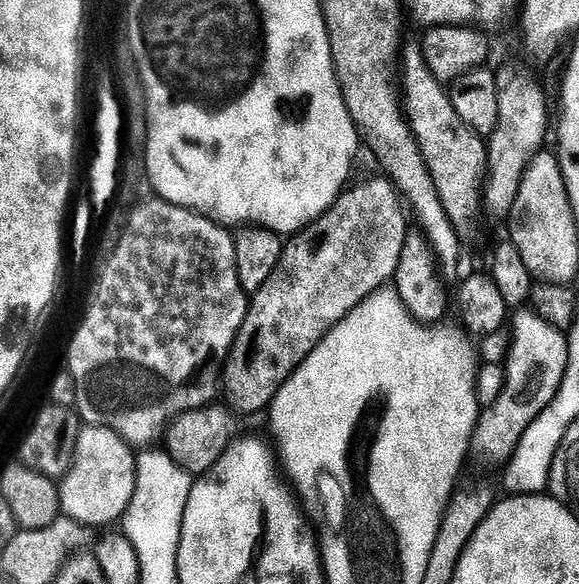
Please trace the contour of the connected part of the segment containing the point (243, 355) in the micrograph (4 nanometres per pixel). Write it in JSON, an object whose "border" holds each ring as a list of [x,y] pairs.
{"border":[[[386,177],[375,178],[369,180],[355,188],[342,191],[337,202],[327,211],[321,218],[317,218],[311,225],[306,226],[304,230],[292,235],[285,242],[285,251],[279,260],[279,268],[275,268],[275,272],[271,272],[271,280],[267,280],[267,284],[263,284],[263,288],[259,288],[259,292],[255,292],[249,299],[249,311],[243,320],[243,328],[239,328],[237,339],[233,341],[233,346],[229,350],[229,356],[223,363],[223,398],[227,401],[228,409],[234,415],[241,414],[257,414],[268,411],[273,404],[273,397],[281,391],[281,385],[293,375],[294,370],[304,362],[307,355],[324,340],[338,324],[344,320],[363,300],[367,300],[367,296],[371,296],[375,291],[388,287],[390,283],[396,279],[397,269],[399,268],[399,260],[405,251],[405,241],[411,233],[411,222],[405,219],[403,212],[403,202],[400,195],[396,191],[396,187]]]}

